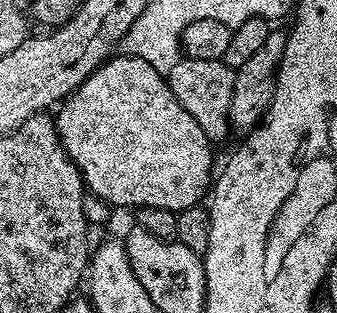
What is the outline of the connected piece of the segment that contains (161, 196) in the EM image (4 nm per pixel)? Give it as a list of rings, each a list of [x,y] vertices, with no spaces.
[[[127,55],[109,57],[66,98],[59,109],[60,114],[55,114],[54,120],[60,141],[69,159],[78,167],[85,190],[91,196],[110,207],[121,205],[129,211],[142,207],[166,207],[166,211],[175,214],[205,200],[214,181],[213,142],[209,141],[206,131],[198,127],[194,115],[178,103],[165,74],[150,67],[150,63]]]

